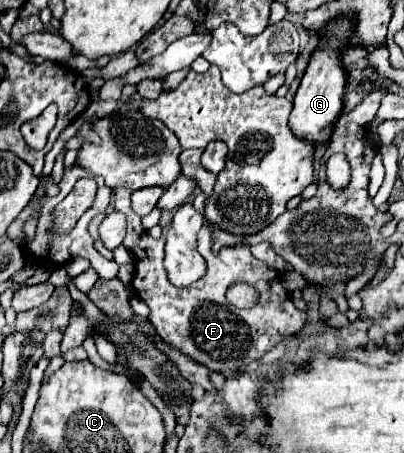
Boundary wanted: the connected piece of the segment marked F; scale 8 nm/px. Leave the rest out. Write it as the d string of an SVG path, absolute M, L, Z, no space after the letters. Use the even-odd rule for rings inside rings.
M116 187L112 189L112 193L114 207L122 211L128 221L128 235L124 239L124 245L132 251L136 261L132 287L136 295L150 307L148 319L158 329L158 335L164 341L170 341L170 345L178 345L178 349L190 353L194 361L202 361L202 365L206 365L210 371L232 373L244 369L246 363L266 355L280 341L280 337L288 337L290 333L298 333L298 329L302 329L302 325L306 323L306 313L296 309L288 297L280 301L280 293L288 291L282 287L280 281L274 279L278 277L278 273L250 253L248 241L242 241L236 247L222 247L218 253L214 253L214 237L208 225L202 225L202 229L198 231L198 249L208 263L206 277L184 289L174 287L164 271L165 239L152 239L148 231L142 229L140 217L130 207L130 189ZM234 281L246 281L254 285L260 291L260 303L252 309L236 309L228 305L226 289Z

